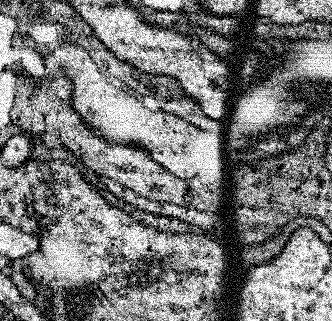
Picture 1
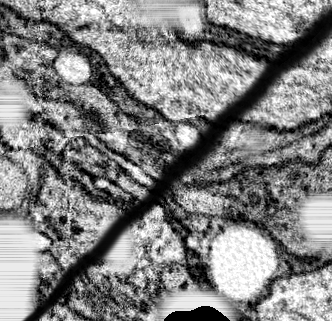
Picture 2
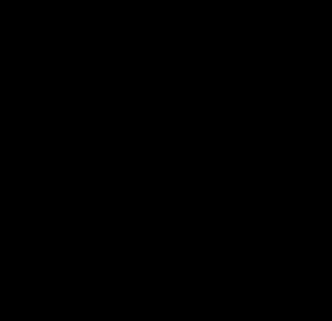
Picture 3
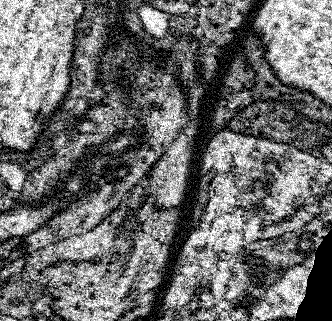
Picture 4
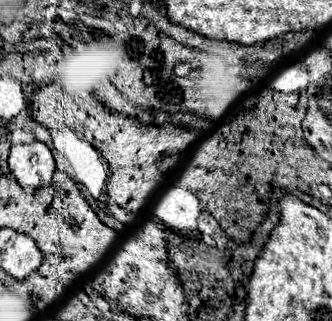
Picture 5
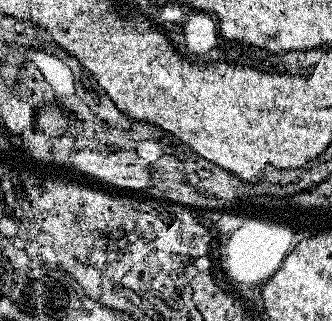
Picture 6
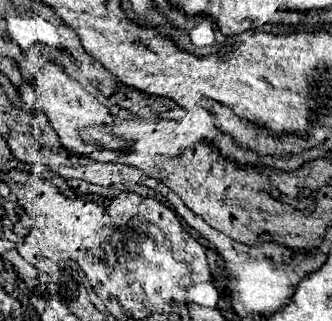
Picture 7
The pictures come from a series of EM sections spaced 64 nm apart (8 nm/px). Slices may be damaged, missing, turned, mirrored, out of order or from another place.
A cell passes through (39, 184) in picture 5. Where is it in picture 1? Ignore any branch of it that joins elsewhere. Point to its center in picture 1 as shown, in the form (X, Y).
(19, 152)

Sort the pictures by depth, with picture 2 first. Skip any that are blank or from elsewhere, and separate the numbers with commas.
2, 6, 7, 1, 4, 5

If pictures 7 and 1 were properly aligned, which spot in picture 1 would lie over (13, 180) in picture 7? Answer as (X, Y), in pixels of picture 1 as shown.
(37, 167)

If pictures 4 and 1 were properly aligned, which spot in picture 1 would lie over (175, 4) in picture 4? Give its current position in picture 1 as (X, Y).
(330, 103)

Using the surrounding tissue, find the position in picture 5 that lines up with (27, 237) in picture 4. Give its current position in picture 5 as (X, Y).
(89, 24)

